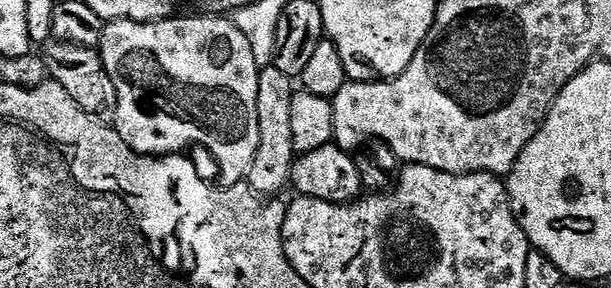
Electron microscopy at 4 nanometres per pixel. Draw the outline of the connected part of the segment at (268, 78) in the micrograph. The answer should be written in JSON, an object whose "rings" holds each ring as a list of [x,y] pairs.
{"rings":[[[275,66],[259,71],[259,149],[255,149],[255,161],[247,176],[248,186],[262,197],[277,197],[284,187],[290,186],[293,178],[295,152],[291,141],[291,101],[295,94],[294,76],[279,73]]]}

